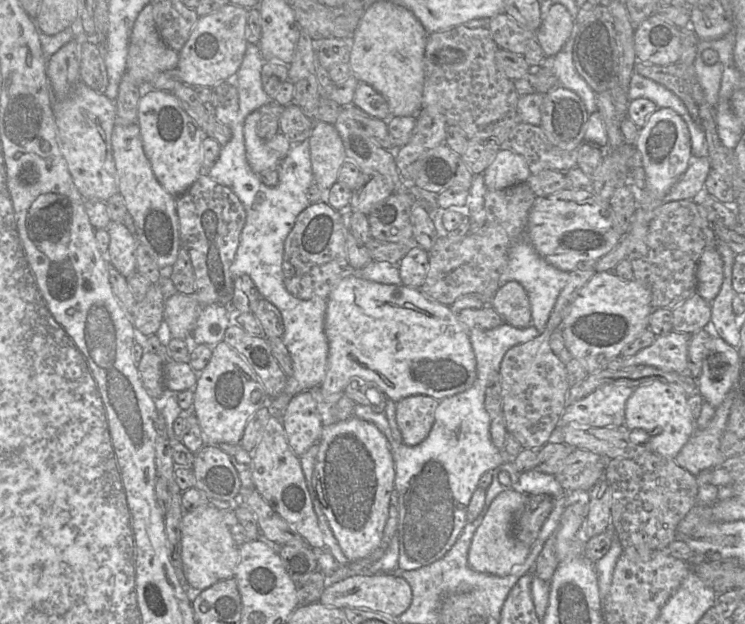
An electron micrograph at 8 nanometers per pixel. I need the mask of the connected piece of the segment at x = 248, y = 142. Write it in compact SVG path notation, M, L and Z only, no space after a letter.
M271 101L251 112L245 119L243 131L246 158L249 166L256 174L265 170L277 169L278 171L278 164L282 159L266 147L265 141L268 140L262 140L256 130L262 116L273 115L279 118L284 107Z

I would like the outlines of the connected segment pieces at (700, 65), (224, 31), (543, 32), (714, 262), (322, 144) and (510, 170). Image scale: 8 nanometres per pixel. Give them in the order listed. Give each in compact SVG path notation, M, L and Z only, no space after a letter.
M698 40L694 67L707 103L712 108L715 108L719 101L719 91L723 75L722 64L717 62L713 65L707 65L702 57L704 50L706 50L706 46L703 46L703 42Z
M231 3L219 10L201 16L179 51L177 69L184 84L191 87L212 88L223 81L231 81L243 61L248 41L246 39L248 9Z
M553 5L536 32L536 40L545 56L554 57L569 39L572 30L573 21L566 7Z
M705 248L696 270L697 291L711 303L718 295L723 282L723 260L716 248Z
M316 121L309 145L314 182L322 191L320 201L328 203L327 192L337 182L339 170L347 159L343 142L334 125Z
M500 149L494 160L483 173L488 190L506 189L527 182L531 172L523 156Z

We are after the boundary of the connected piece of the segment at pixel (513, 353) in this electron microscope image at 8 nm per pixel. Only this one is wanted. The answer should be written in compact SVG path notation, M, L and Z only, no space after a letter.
M583 263L569 272L569 279L555 301L544 331L531 341L511 347L501 361L502 415L507 433L517 440L522 449L539 450L548 443L566 407L570 388L566 369L553 354L549 339L567 315L580 289L596 273L594 264Z

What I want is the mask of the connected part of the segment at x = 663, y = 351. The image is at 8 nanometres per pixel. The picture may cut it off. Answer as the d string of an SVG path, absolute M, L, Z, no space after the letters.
M671 331L667 335L658 336L650 346L624 358L622 368L646 365L664 372L689 375L688 345L691 335Z

